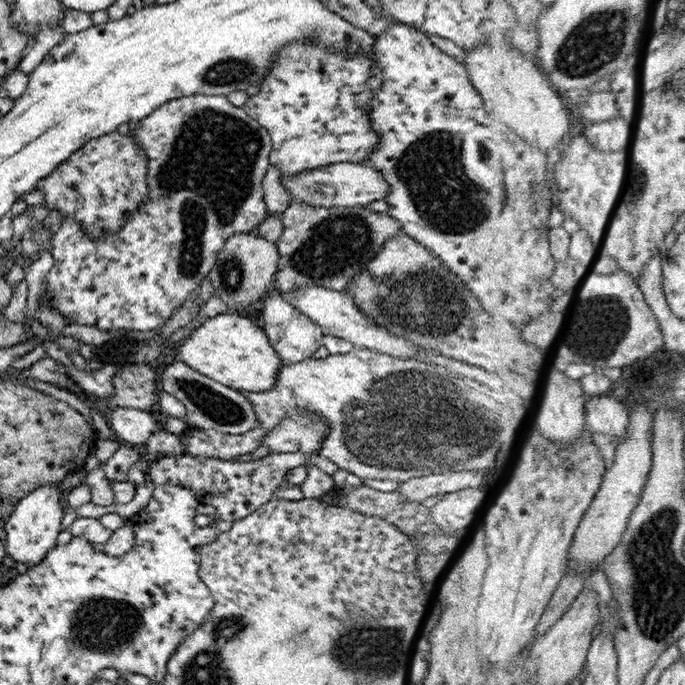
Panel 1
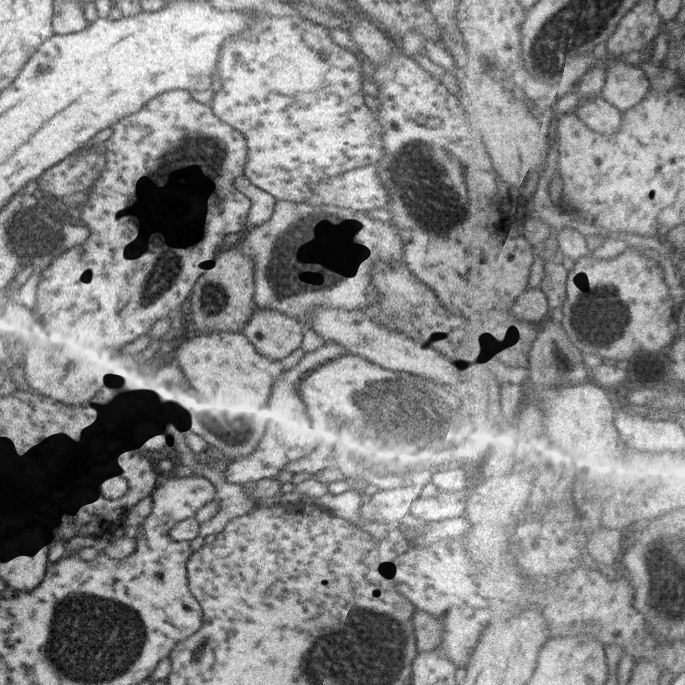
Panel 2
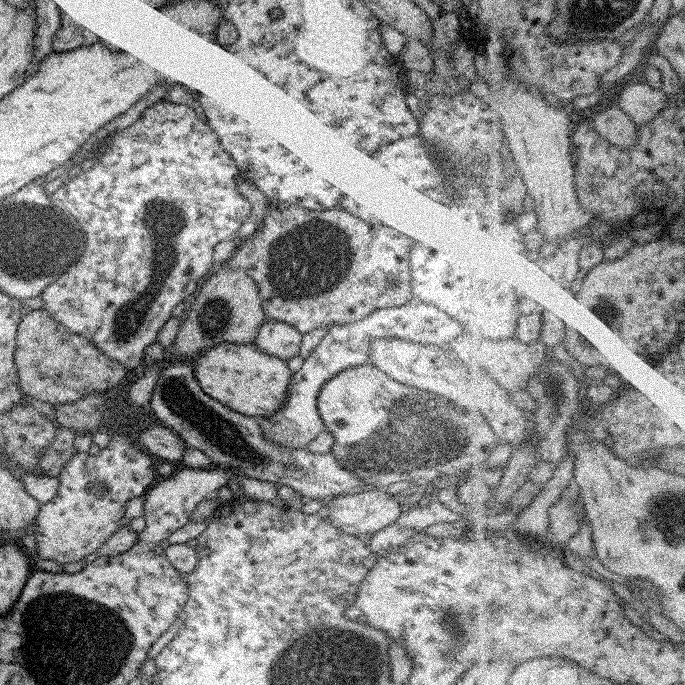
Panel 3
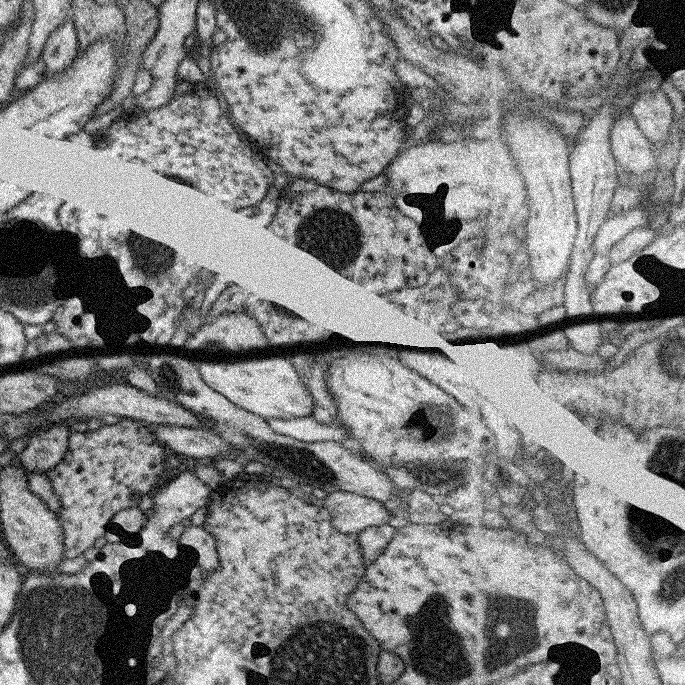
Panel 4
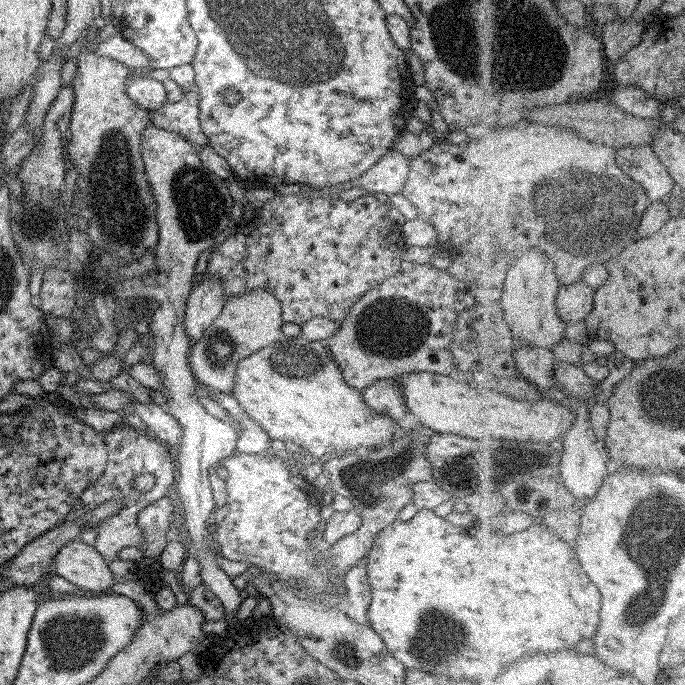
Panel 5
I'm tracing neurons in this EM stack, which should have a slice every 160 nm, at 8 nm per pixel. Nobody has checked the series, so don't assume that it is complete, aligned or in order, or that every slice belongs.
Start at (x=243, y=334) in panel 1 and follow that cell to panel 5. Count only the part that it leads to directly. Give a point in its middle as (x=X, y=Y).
(x=293, y=390)

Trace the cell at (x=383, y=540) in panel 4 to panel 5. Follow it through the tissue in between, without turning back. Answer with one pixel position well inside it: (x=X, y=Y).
(x=358, y=594)

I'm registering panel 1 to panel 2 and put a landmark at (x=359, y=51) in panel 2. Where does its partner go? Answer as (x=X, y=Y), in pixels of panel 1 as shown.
(x=381, y=46)

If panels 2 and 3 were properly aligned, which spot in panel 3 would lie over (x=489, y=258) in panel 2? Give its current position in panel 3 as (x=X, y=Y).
(x=509, y=239)

